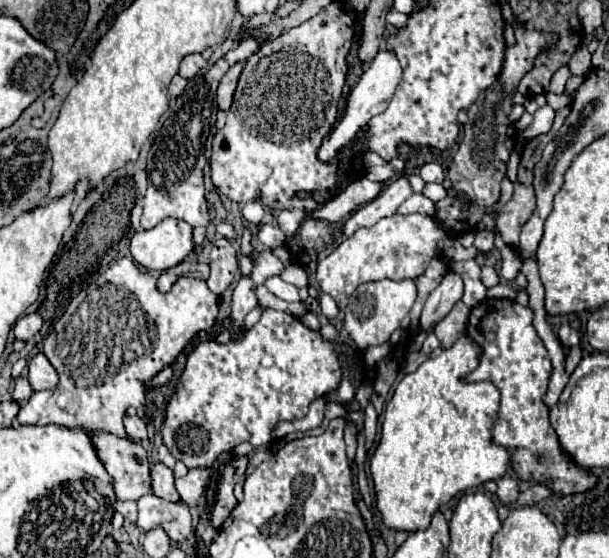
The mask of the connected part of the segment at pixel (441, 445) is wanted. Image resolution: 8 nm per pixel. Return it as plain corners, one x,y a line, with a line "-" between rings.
462,335
450,349
442,349
438,357
424,361
414,373
406,375
386,405
382,437
374,455
370,457
370,475
376,491
376,507
390,529
426,529
438,507
446,505
454,495
472,487
480,487
490,479
498,481
506,473
510,451
492,441
500,393
492,381
464,381
464,377
478,367
480,355
482,349
468,335

